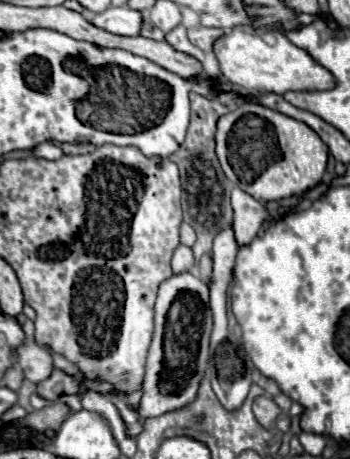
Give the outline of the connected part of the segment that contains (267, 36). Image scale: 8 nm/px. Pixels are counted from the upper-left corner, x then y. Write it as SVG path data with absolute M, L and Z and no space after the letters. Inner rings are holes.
M236 25L228 35L214 41L214 55L220 63L220 73L234 87L248 93L286 93L330 89L334 79L330 71L318 65L306 51L292 45L284 33L276 29L254 29L252 25Z

